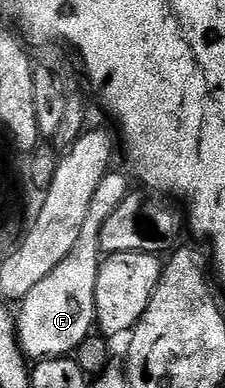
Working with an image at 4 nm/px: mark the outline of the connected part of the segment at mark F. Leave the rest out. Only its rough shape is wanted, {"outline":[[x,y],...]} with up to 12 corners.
{"outline":[[110,171],[80,237],[20,301],[31,360],[71,354],[94,329],[101,227],[129,195]]}

